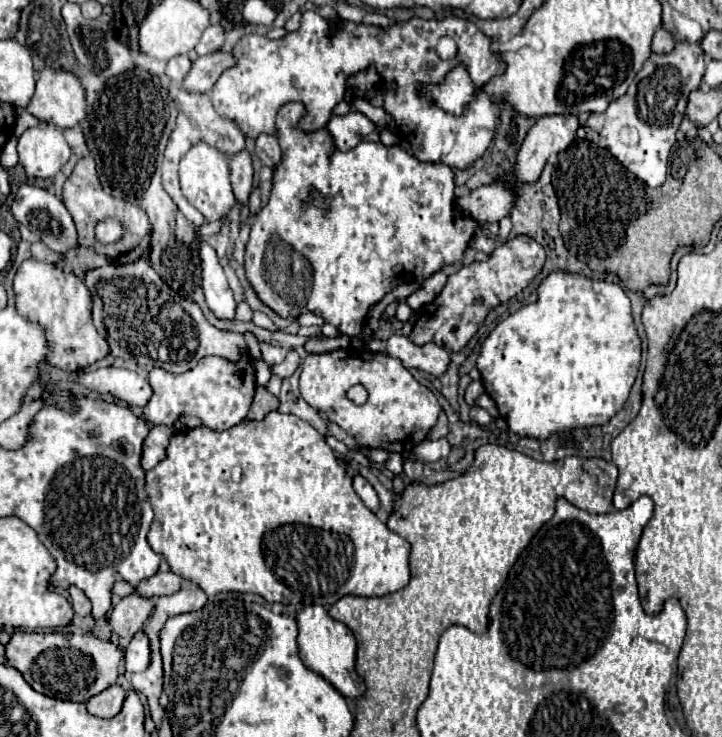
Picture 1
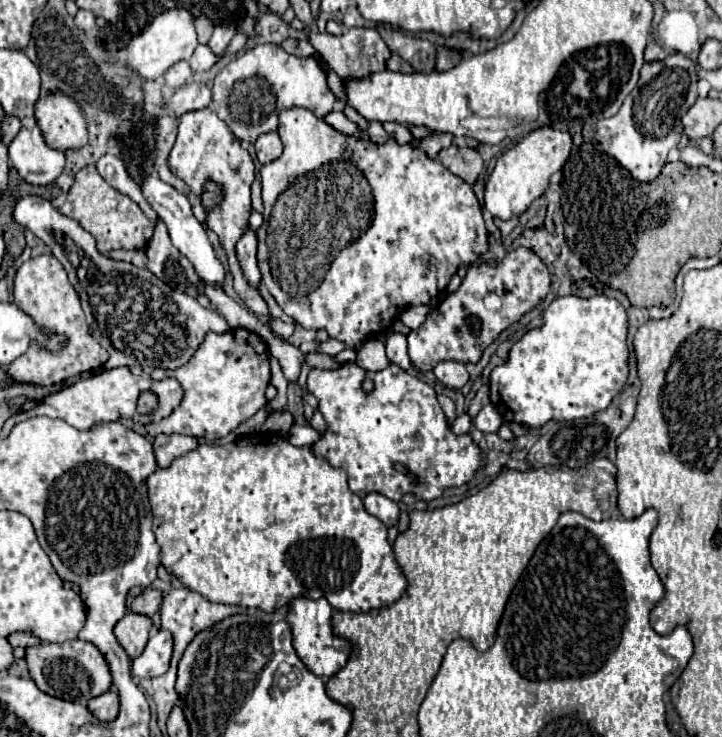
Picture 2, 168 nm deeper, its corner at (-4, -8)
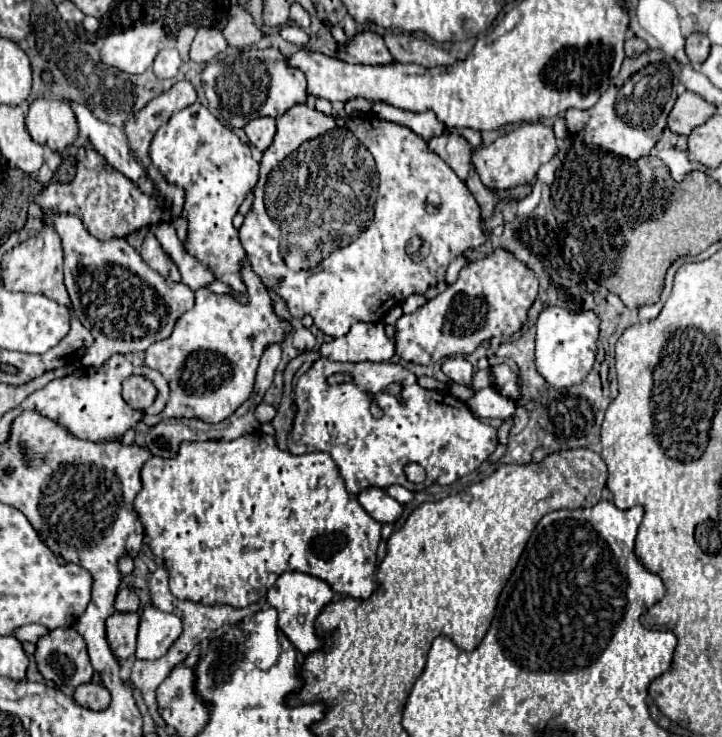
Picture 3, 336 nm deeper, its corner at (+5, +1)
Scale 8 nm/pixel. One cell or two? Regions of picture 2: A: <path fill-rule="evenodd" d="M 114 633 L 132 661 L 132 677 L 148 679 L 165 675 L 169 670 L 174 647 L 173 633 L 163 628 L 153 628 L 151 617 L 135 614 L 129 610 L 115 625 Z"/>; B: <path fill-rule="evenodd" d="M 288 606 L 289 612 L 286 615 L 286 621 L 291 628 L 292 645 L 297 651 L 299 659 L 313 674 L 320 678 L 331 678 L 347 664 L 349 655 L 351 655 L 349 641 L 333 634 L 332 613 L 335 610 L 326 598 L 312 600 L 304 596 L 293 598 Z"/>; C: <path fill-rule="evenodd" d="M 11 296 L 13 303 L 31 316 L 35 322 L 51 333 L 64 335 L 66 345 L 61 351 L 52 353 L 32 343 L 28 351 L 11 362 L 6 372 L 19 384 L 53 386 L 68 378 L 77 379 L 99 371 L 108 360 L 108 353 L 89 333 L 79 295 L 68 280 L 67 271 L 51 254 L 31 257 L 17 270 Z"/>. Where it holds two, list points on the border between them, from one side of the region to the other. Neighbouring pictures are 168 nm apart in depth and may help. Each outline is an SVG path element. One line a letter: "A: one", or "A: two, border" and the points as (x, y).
A: two, border (153, 628), (147, 637), (144, 648), (132, 661)
B: one
C: one

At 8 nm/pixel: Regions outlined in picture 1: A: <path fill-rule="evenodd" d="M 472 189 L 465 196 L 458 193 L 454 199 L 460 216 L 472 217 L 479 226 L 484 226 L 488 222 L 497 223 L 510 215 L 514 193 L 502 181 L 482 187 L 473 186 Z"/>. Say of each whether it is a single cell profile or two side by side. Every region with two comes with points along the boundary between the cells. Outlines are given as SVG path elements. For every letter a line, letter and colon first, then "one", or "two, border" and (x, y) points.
A: one

